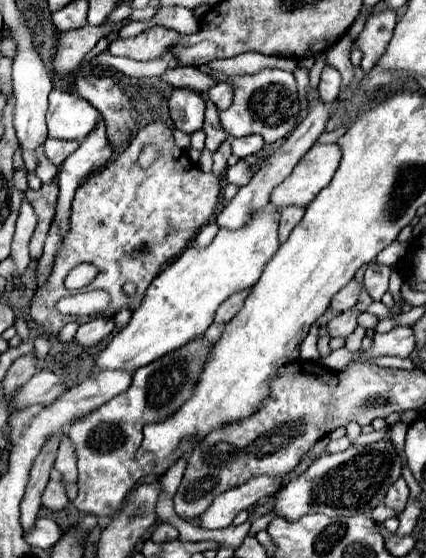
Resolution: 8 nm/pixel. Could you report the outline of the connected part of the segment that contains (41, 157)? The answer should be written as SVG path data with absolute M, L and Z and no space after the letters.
M40 145L40 147L36 149L36 155L38 155L38 167L36 167L34 173L42 179L42 183L50 183L50 181L56 177L58 167L56 167L52 161L46 159L46 155L44 155L44 145Z

